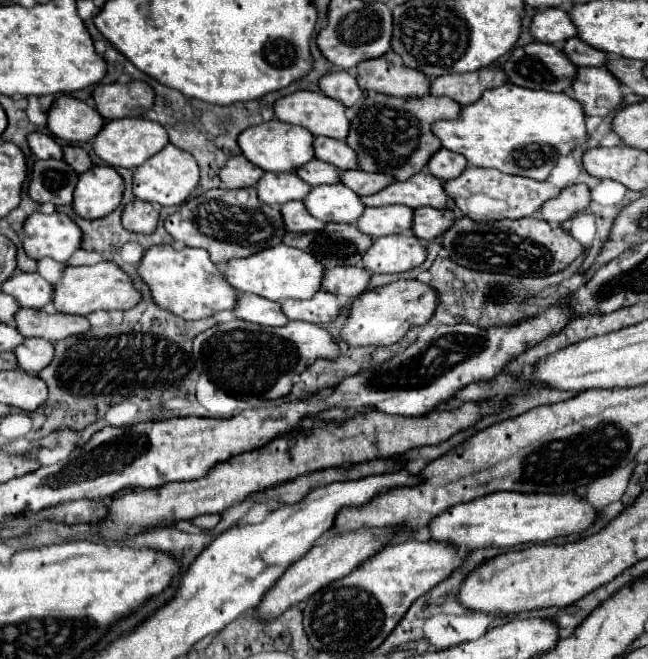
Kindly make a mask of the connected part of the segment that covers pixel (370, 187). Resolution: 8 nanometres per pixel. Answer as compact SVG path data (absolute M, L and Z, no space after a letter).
M360 169L354 171L342 171L340 173L340 183L348 185L356 195L374 195L388 187L394 179L390 175L380 175L380 173L364 173Z

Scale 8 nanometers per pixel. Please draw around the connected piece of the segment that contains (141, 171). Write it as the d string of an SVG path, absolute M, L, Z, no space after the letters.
M168 143L160 153L156 153L144 165L134 169L134 173L132 173L132 193L140 201L158 203L158 205L180 205L194 191L194 187L198 185L198 179L200 179L200 171L198 171L196 159L190 153L186 153L178 147L174 147L172 143Z

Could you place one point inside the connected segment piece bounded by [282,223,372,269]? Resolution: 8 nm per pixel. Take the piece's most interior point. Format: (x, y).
(336, 244)

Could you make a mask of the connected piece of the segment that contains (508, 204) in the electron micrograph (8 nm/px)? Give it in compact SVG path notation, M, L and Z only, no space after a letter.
M466 167L460 177L444 183L444 191L454 199L456 207L470 219L476 221L496 221L496 219L522 219L532 217L542 207L546 199L552 199L560 193L548 181L534 181L516 175L500 175L500 171L484 169L484 167Z

